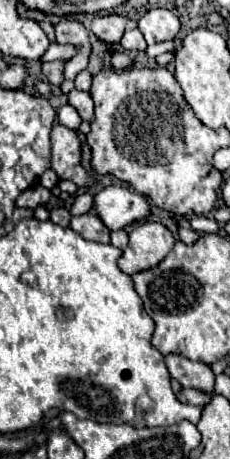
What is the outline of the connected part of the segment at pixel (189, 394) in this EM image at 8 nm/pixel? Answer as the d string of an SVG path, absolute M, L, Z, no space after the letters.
M180 389L180 391L176 393L176 397L178 397L180 403L186 403L186 405L204 405L204 403L210 401L208 395L198 393L196 389Z

